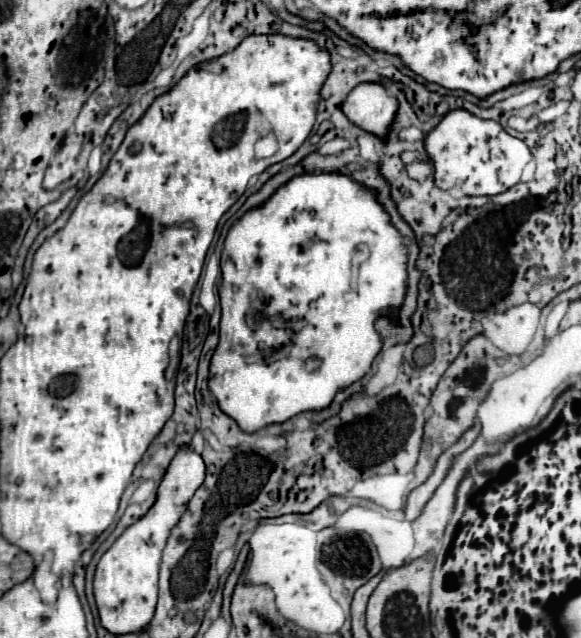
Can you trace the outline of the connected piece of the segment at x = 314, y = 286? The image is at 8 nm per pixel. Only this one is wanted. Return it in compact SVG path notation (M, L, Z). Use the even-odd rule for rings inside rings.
M298 174L290 178L286 186L280 186L262 206L250 208L228 230L220 258L220 340L212 354L208 376L208 388L220 410L234 418L234 422L250 434L254 430L262 430L262 426L286 422L300 412L320 412L328 408L336 392L348 388L370 372L372 360L382 350L382 336L376 332L374 322L382 316L398 320L398 310L408 292L406 266L408 248L404 244L404 236L390 222L390 214L378 202L374 190L354 182L354 178L346 178L346 174ZM252 300L260 302L268 314L278 314L276 320L282 324L296 320L306 320L306 324L300 332L274 326L250 330L244 316L248 314ZM286 342L296 344L294 354L288 358L250 366L244 360L244 356L254 354L258 346L274 348ZM316 356L322 360L322 366L316 372L306 372L304 362Z

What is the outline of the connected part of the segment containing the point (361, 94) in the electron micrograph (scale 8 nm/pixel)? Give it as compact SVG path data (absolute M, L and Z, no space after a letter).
M362 83L348 94L342 108L348 120L356 126L384 138L398 110L398 102L396 98L388 96L384 86L378 83Z

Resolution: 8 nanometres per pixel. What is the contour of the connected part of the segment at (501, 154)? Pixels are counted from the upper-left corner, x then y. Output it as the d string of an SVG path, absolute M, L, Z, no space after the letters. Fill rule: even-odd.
M464 108L450 110L442 122L426 136L426 150L434 164L436 186L450 190L460 186L468 196L494 196L518 184L520 174L532 158L530 148L520 138L510 136L498 122L484 120Z

